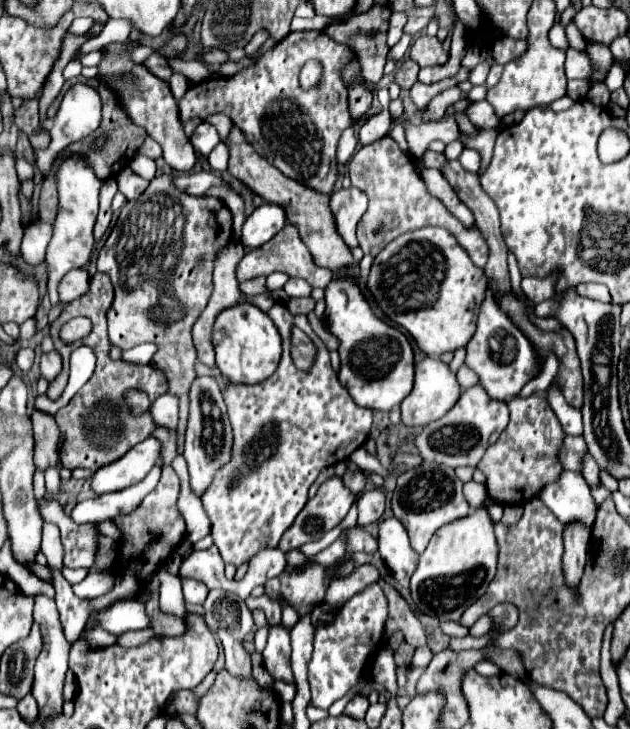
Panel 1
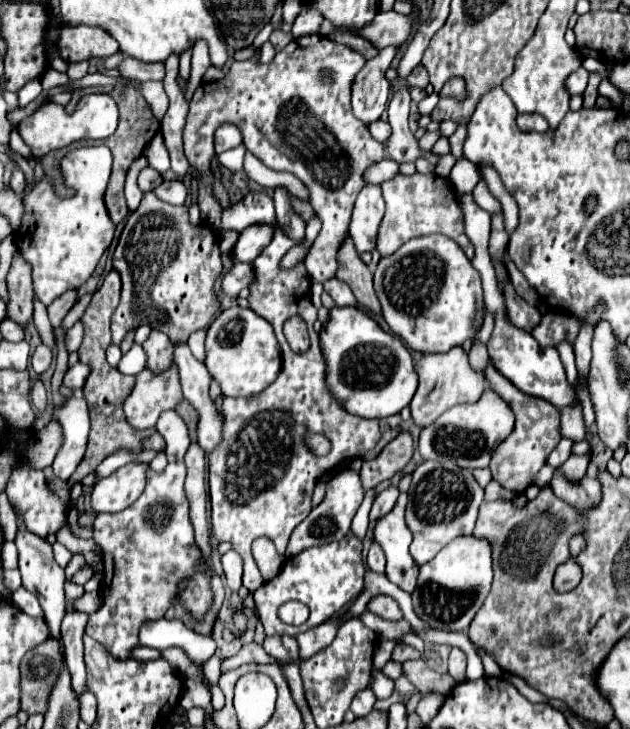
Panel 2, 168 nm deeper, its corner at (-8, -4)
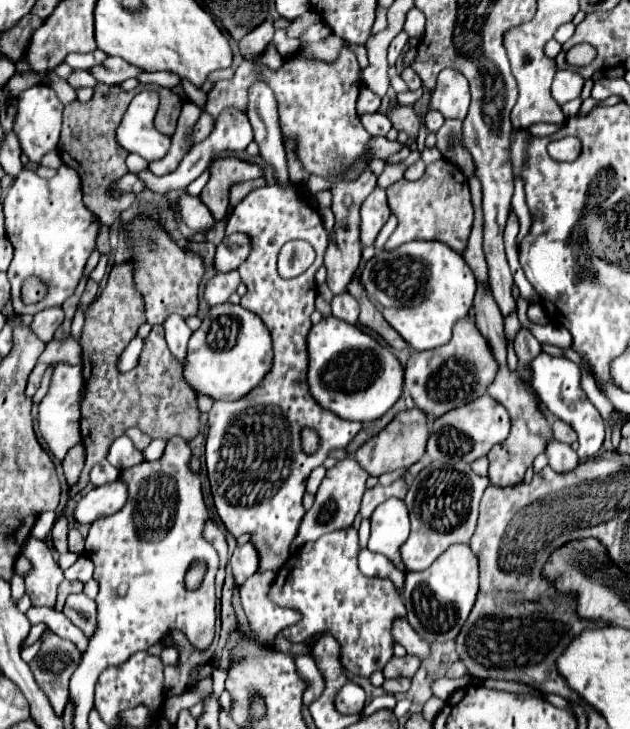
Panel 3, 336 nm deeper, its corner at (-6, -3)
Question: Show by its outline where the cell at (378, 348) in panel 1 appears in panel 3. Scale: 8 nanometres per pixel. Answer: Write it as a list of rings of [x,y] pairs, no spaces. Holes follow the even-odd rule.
[[[323,317],[311,327],[309,349],[309,391],[319,405],[347,421],[375,421],[383,417],[403,395],[403,365],[371,335],[337,317]]]

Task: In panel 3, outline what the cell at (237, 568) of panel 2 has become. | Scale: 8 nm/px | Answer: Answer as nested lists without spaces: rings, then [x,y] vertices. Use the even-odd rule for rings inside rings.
[[[251,543],[237,547],[231,555],[231,569],[235,585],[243,585],[253,573],[257,573],[257,551]]]

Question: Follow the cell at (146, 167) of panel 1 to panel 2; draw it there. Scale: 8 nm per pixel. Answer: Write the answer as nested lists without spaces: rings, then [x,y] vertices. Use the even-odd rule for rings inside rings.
[[[157,134],[145,148],[143,156],[149,160],[149,166],[153,166],[157,172],[165,174],[169,170],[169,152],[165,148],[165,142],[163,142],[163,136]]]

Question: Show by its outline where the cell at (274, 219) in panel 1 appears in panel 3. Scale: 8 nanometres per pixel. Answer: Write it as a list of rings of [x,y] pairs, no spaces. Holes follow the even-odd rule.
[[[265,185],[253,189],[233,207],[225,233],[227,237],[217,245],[215,269],[219,273],[227,273],[241,265],[241,281],[247,285],[247,293],[241,297],[241,307],[257,313],[269,327],[275,365],[265,379],[247,393],[247,397],[241,397],[239,401],[213,403],[209,411],[205,457],[217,515],[233,537],[243,533],[251,535],[251,545],[259,549],[259,573],[263,573],[277,571],[287,559],[291,539],[295,537],[305,513],[301,499],[309,473],[323,465],[329,451],[345,449],[363,425],[345,421],[323,409],[307,389],[307,333],[311,331],[309,315],[315,311],[317,295],[313,275],[323,265],[323,253],[329,243],[317,209],[311,203],[301,203],[295,187],[281,189],[277,185]],[[293,239],[311,243],[317,257],[299,277],[283,279],[277,273],[277,255],[281,251],[281,243]],[[303,427],[313,427],[321,435],[321,449],[315,455],[305,455],[301,451]]]

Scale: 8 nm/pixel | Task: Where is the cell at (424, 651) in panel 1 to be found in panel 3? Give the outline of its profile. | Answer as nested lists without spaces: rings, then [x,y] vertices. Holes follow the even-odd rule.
[[[369,549],[359,553],[359,569],[363,575],[367,577],[387,577],[393,581],[395,589],[403,589],[403,581],[405,581],[405,573],[401,573],[395,565],[391,565],[391,561],[379,553],[373,553]]]

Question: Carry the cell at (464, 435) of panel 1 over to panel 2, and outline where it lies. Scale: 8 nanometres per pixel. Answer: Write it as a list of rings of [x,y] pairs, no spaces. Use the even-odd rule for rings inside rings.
[[[487,388],[475,404],[453,406],[437,422],[425,426],[419,436],[419,452],[425,460],[453,460],[457,466],[469,470],[487,468],[493,450],[513,432],[513,420],[509,404]]]

